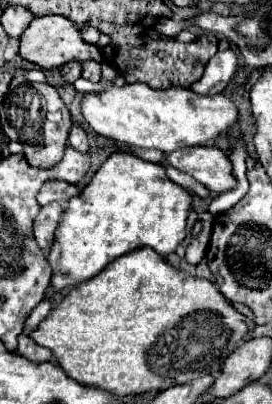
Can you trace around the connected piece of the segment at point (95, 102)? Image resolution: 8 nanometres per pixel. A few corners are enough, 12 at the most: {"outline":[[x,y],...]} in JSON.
{"outline":[[141,82],[83,98],[97,134],[173,152],[239,116],[225,94]]}

